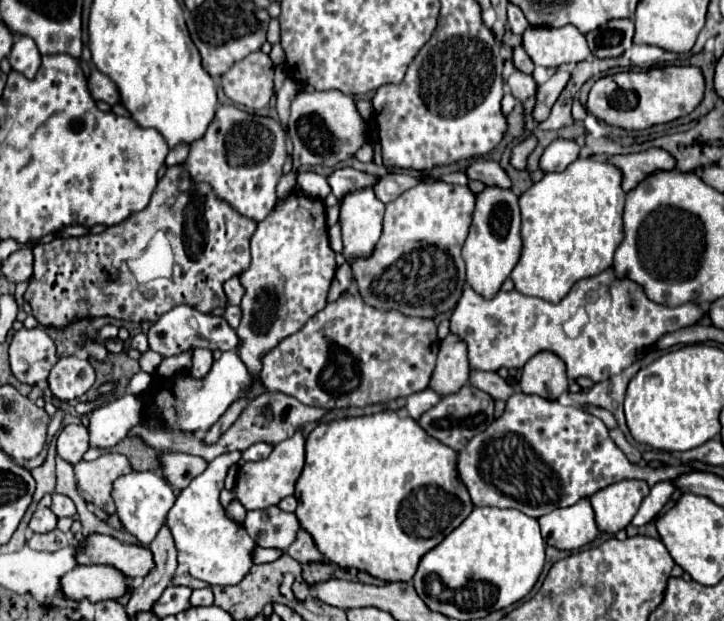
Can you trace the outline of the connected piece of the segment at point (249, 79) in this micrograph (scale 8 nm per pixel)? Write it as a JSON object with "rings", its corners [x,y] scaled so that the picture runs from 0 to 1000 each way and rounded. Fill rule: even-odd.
{"rings":[[[352,82],[305,121],[305,140],[322,166],[363,176],[377,156],[377,98],[363,82]]]}

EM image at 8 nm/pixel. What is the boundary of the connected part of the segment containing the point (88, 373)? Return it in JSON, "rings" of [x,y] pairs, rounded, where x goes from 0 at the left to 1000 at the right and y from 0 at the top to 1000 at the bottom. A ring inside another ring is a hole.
{"rings":[[[84,575],[65,614],[79,643],[101,646],[126,626],[131,617],[131,594],[117,575]]]}

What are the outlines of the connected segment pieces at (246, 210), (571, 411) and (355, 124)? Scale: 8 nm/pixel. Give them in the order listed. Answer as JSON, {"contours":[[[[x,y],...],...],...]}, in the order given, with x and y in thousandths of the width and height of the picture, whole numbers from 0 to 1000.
{"contours":[[[[305,169],[283,221],[264,233],[253,272],[264,291],[289,295],[297,317],[316,327],[333,346],[363,356],[380,333],[380,301],[391,282],[394,256],[394,211],[385,195],[338,182],[325,169]]],[[[714,630],[703,639],[695,668],[634,726],[631,758],[648,787],[653,813],[709,816],[742,836],[769,816],[786,816],[802,800],[814,800],[858,771],[888,771],[905,781],[952,755],[902,755],[869,746],[863,729],[847,717],[841,691],[830,675],[802,655],[778,655],[769,646]]],[[[413,147],[402,166],[399,188],[399,221],[405,227],[405,266],[452,266],[463,269],[490,243],[504,227],[507,201],[490,176],[488,156],[471,147]]]]}

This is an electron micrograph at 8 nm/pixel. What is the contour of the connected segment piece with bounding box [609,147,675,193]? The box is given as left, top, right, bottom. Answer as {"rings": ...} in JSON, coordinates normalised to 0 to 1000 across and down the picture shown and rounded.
{"rings":[[[899,237],[885,246],[872,246],[872,250],[844,250],[841,262],[849,266],[860,279],[860,308],[872,308],[885,288],[891,288],[896,279],[907,272],[932,272],[930,253],[919,246],[916,240]]]}

